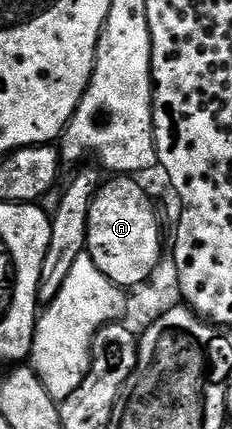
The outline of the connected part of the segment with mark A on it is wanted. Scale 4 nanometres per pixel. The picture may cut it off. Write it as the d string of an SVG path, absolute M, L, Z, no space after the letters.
M113 176L102 185L97 195L93 198L91 212L87 220L87 252L91 260L95 260L95 268L107 276L116 286L132 288L137 284L143 284L151 272L163 259L161 252L161 230L163 223L156 218L154 199L137 183L133 176Z

